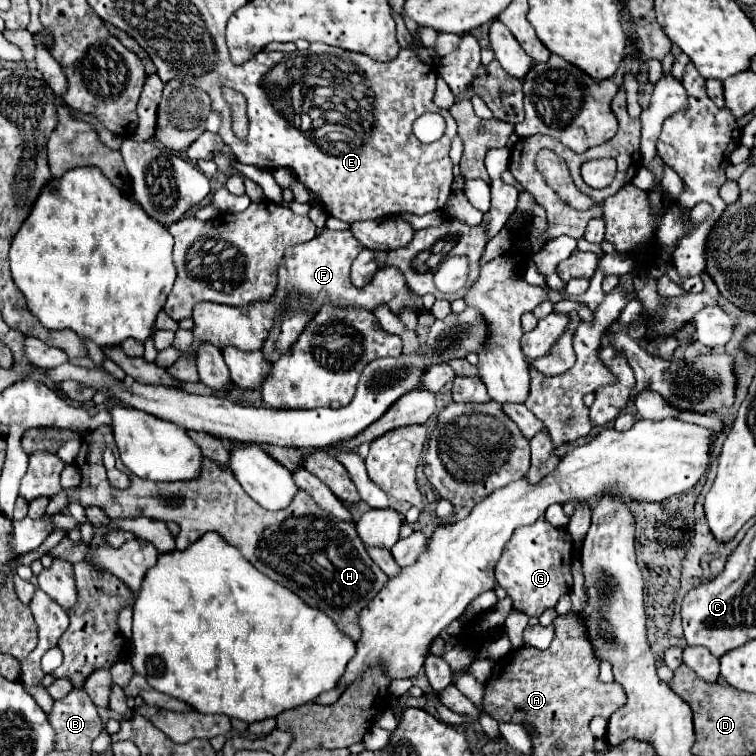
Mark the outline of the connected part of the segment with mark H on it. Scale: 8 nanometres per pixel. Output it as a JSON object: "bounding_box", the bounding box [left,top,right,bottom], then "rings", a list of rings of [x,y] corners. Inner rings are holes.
{"bounding_box":[73,427,389,637],"rings":[[[105,427],[87,431],[81,439],[81,453],[75,457],[73,465],[81,471],[77,501],[83,507],[95,505],[103,509],[111,519],[149,517],[157,521],[175,521],[181,527],[181,533],[177,535],[179,551],[187,549],[207,531],[215,531],[229,545],[235,545],[245,555],[245,559],[263,575],[291,589],[311,607],[327,613],[349,637],[353,637],[353,609],[365,607],[369,599],[363,597],[373,597],[373,591],[379,591],[389,579],[377,565],[373,565],[371,557],[365,553],[365,547],[353,523],[329,517],[329,513],[313,505],[311,497],[305,491],[297,493],[289,509],[269,513],[241,489],[233,473],[225,473],[219,465],[213,465],[213,461],[207,459],[197,481],[175,483],[141,479],[131,473],[121,461],[117,461],[117,467],[129,475],[131,483],[127,489],[115,489],[109,483],[101,461],[101,451],[105,447],[111,447],[115,457],[119,459],[115,441],[111,437],[109,443],[105,441]],[[289,517],[295,517],[295,521],[285,521]]]}

